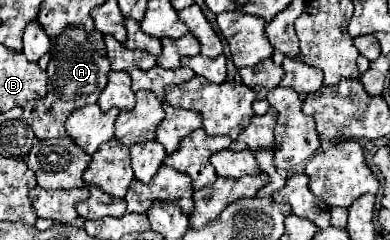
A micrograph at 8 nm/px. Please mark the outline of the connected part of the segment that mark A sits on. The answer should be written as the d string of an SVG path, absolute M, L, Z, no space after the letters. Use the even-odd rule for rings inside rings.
M67 28L57 42L51 48L53 58L47 68L49 76L49 90L43 100L37 102L27 102L23 108L27 124L33 128L35 136L39 140L45 138L67 138L73 142L73 138L65 130L65 120L75 108L83 108L87 104L97 102L99 94L107 86L107 76L109 76L109 60L105 56L99 56L93 46L87 42L87 34L81 28Z

